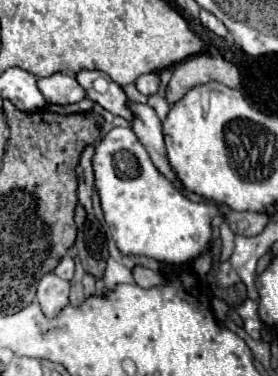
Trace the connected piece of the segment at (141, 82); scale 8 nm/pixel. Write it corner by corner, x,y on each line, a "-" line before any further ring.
148,73
148,75
140,75
136,79
136,89
144,95
154,95
158,91
158,85
160,85
160,79
156,73

